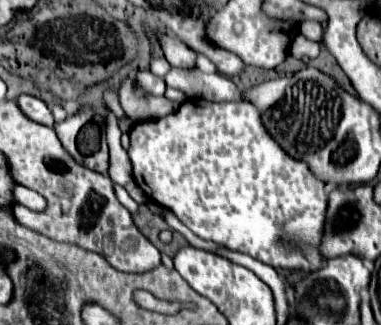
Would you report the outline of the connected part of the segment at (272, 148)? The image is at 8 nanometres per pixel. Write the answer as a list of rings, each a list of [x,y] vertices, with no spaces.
[[[188,99],[176,113],[136,123],[130,129],[128,155],[134,167],[134,181],[146,197],[174,211],[198,237],[246,253],[274,269],[312,273],[324,267],[326,257],[322,257],[320,245],[328,205],[326,183],[314,177],[304,161],[290,157],[266,133],[256,105],[248,101],[212,103],[206,99]]]

